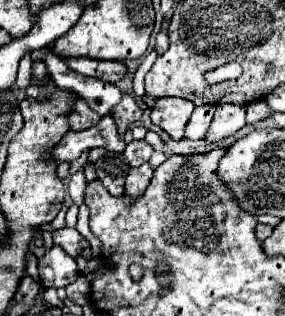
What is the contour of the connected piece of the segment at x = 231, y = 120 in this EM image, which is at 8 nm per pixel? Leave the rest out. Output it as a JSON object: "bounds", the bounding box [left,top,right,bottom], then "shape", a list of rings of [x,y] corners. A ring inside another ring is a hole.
{"bounds":[205,105,245,143],"shape":[[[217,105],[211,127],[205,135],[207,143],[219,143],[245,127],[245,107],[241,105]]]}

